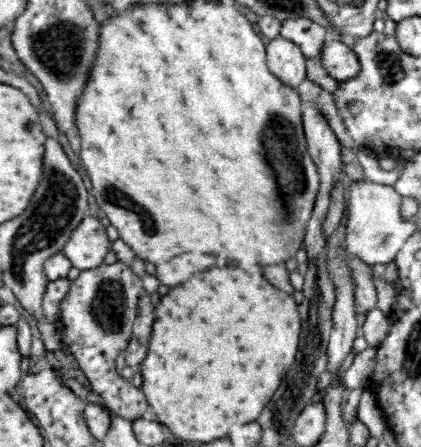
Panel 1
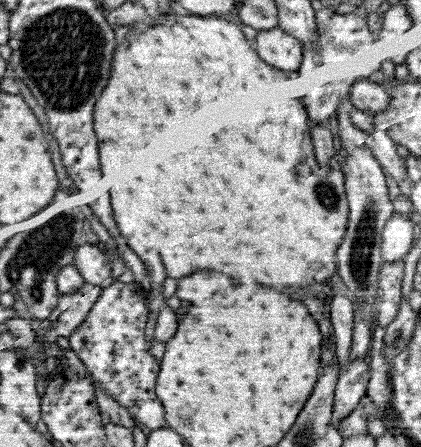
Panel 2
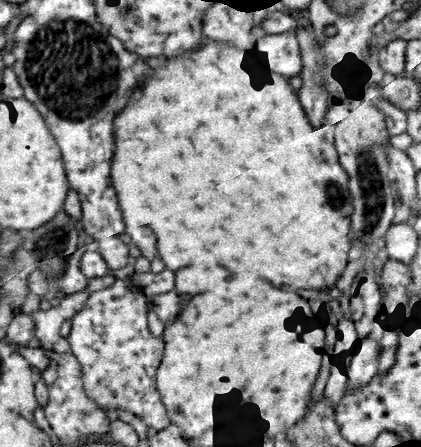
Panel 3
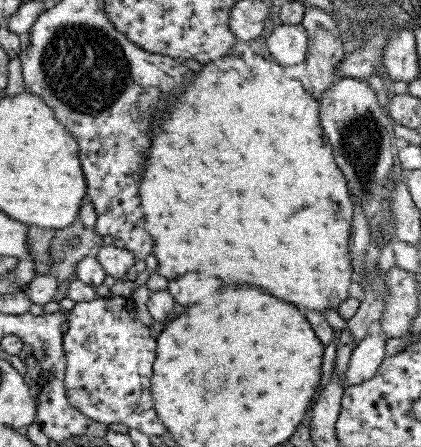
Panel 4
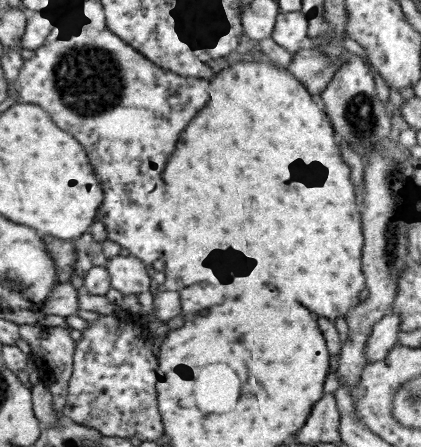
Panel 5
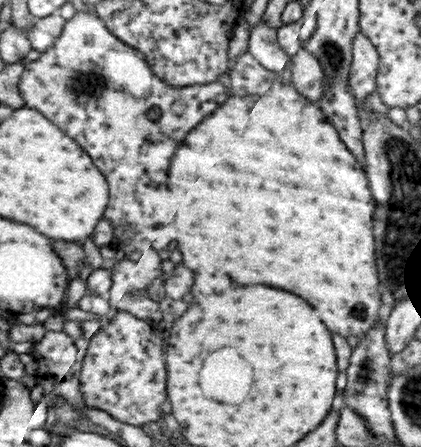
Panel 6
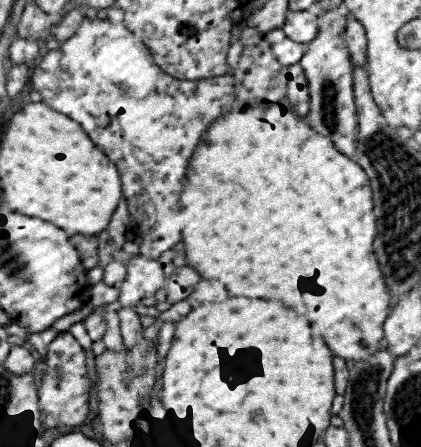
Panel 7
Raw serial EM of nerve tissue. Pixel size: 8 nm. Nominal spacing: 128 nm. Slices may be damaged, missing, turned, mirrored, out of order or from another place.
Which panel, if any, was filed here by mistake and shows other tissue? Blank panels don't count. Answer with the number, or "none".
none

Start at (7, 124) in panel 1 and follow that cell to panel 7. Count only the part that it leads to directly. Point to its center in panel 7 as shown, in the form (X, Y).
(48, 169)

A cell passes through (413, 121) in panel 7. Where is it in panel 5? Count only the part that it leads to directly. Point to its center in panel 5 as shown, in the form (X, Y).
(374, 20)

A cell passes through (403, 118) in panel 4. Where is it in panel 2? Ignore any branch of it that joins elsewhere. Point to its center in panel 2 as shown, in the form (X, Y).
(369, 98)

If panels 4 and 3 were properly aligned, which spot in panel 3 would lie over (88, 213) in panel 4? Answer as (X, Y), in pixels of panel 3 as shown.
(79, 219)

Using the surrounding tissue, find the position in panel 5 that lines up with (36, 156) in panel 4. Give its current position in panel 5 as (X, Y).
(37, 164)

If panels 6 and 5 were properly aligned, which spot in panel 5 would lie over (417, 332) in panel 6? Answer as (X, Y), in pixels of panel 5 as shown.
(411, 333)

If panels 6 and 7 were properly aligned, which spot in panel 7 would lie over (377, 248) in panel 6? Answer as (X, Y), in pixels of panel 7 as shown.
(372, 257)

